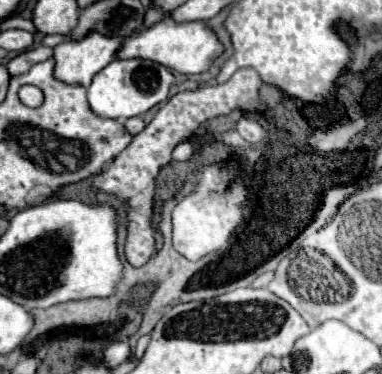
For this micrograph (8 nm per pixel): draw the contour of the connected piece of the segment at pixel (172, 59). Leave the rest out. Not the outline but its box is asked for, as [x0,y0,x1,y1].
[117,18,223,74]

